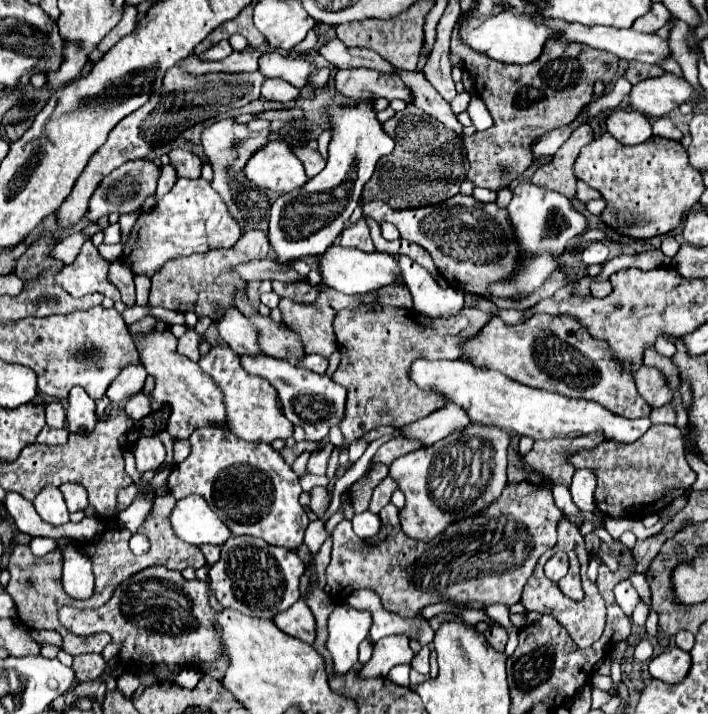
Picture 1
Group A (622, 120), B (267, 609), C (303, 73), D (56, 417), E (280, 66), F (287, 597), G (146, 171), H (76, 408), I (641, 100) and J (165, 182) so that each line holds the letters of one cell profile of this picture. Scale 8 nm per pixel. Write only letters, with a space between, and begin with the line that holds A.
A
B F
C E
D
G
H
I
J

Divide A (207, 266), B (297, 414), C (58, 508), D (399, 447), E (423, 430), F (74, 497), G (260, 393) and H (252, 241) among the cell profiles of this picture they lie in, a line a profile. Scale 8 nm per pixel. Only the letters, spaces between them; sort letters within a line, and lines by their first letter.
A H
B
C
D
E
F
G

